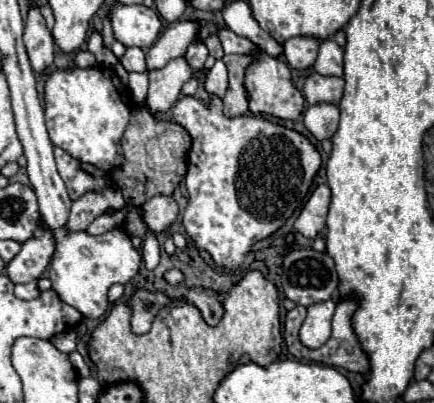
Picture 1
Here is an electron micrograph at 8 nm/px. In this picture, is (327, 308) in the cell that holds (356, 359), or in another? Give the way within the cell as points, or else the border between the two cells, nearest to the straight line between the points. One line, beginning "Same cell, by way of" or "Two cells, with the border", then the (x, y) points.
Two cells, with the border (307, 308), (308, 314), (299, 332), (300, 341), (310, 349), (318, 349), (318, 347), (325, 345), (332, 336), (333, 318), (337, 302)

